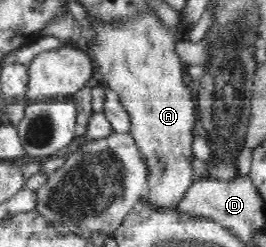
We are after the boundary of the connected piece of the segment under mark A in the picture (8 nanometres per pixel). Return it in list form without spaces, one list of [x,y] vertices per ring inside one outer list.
[[[145,16],[144,19],[140,21],[140,23],[127,25],[127,27],[123,28],[99,28],[97,27],[97,24],[93,24],[93,17],[90,17],[90,19],[92,28],[95,30],[95,38],[93,40],[93,44],[88,45],[89,51],[93,53],[93,59],[95,59],[95,63],[99,65],[99,71],[101,71],[101,75],[103,75],[103,85],[106,85],[119,94],[121,103],[123,104],[127,114],[129,114],[129,133],[131,136],[133,136],[133,139],[137,144],[137,149],[139,152],[141,152],[141,157],[145,160],[145,165],[147,168],[148,201],[160,209],[176,207],[177,204],[183,201],[188,189],[191,188],[191,185],[194,183],[193,171],[191,171],[191,163],[189,163],[189,159],[191,159],[191,155],[193,155],[193,153],[191,153],[191,141],[193,141],[195,107],[197,107],[197,105],[195,105],[195,101],[193,101],[193,97],[191,97],[190,87],[183,83],[182,74],[186,69],[183,67],[183,65],[181,65],[179,54],[177,54],[177,48],[175,48],[175,43],[177,43],[177,39],[175,39],[176,31],[161,23],[158,16]]]

